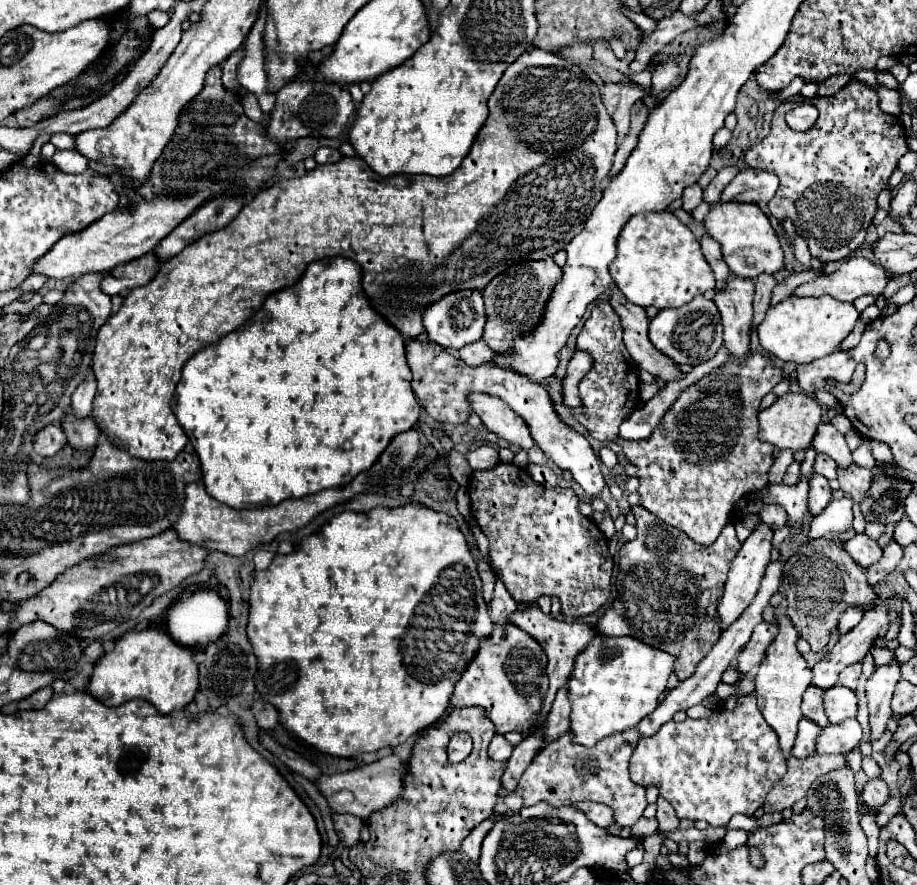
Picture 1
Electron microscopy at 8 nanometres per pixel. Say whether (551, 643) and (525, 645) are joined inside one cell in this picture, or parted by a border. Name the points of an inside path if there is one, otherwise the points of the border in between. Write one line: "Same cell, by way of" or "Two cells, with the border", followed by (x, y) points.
Two cells, with the border (512, 623), (533, 636), (539, 642), (548, 658), (546, 671), (549, 687), (543, 700), (542, 710), (536, 717), (534, 725)

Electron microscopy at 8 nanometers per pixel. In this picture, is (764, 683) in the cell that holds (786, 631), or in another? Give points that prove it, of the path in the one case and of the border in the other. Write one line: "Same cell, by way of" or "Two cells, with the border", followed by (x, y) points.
Same cell, by way of (783, 668), (764, 682)

